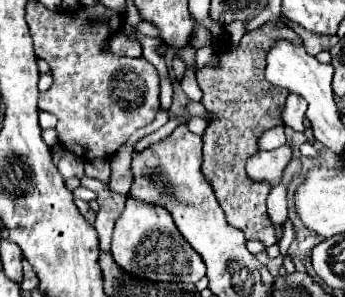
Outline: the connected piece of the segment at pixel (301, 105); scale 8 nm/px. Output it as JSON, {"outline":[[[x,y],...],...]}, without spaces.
{"outline":[[[289,94],[285,108],[283,108],[283,126],[293,128],[295,132],[303,132],[303,118],[305,118],[305,110],[307,110],[307,102],[297,96],[297,94]]]}

